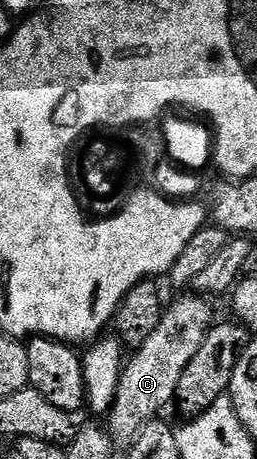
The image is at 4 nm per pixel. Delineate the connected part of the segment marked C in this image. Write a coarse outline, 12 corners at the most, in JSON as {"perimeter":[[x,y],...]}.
{"perimeter":[[206,296],[166,306],[130,354],[106,418],[130,443],[175,401],[217,316]]}

